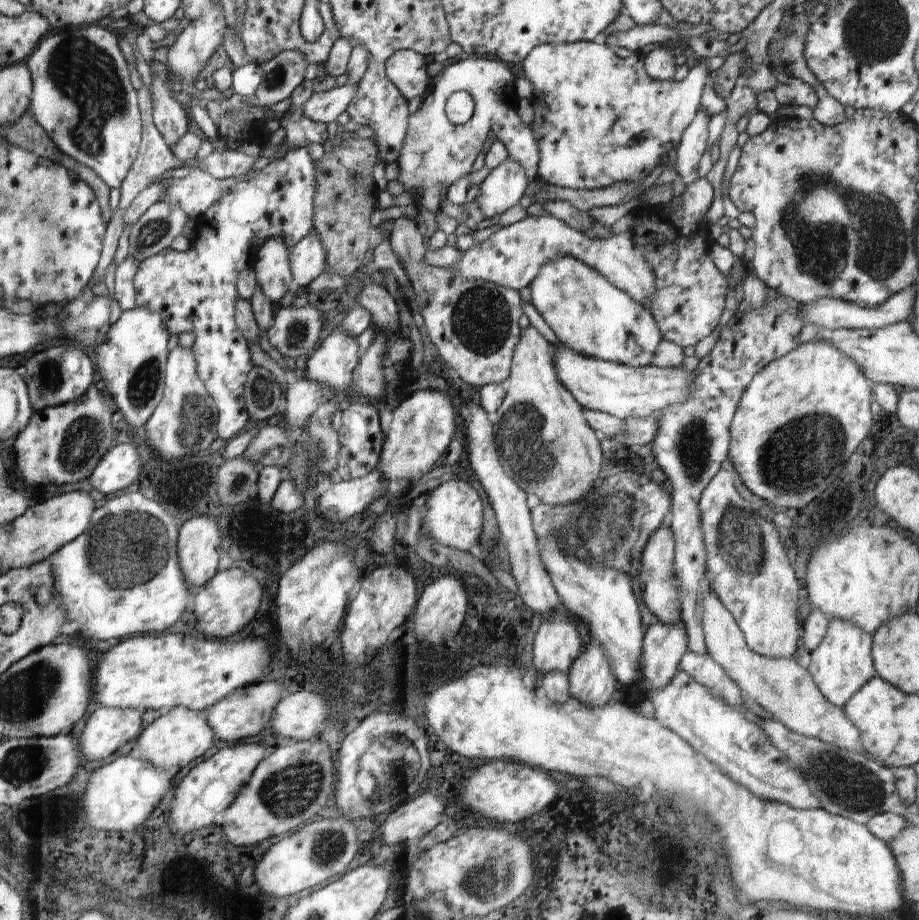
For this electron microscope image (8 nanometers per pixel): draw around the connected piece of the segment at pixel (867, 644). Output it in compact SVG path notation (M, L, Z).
M831 618L826 636L822 638L822 644L818 644L818 648L810 652L812 660L807 670L818 690L834 706L843 707L856 691L877 675L871 655L872 641L872 635L862 632L854 623Z

